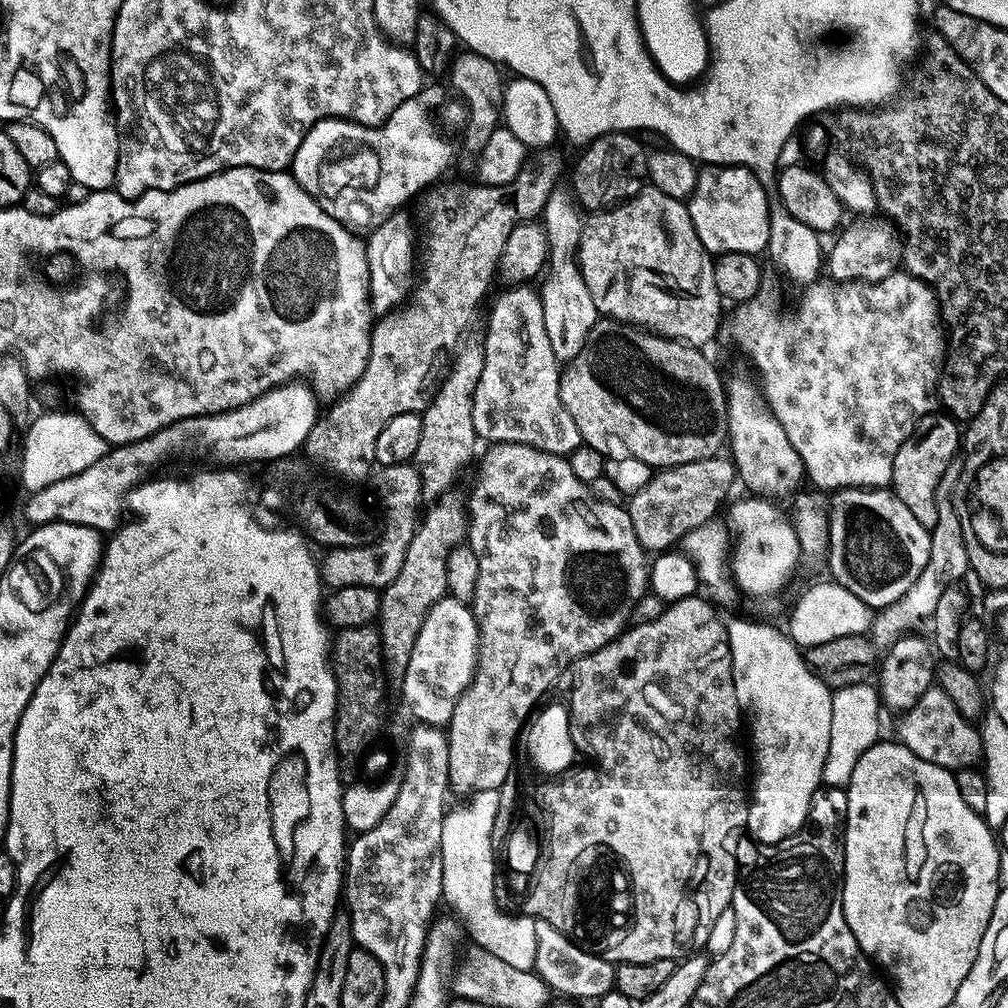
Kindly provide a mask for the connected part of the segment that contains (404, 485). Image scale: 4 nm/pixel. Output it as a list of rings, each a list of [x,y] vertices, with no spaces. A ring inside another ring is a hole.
[[[412,462],[394,466],[382,464],[375,469],[374,480],[380,483],[380,512],[384,515],[384,525],[381,528],[379,525],[378,528],[380,540],[373,539],[369,543],[357,545],[356,548],[331,549],[327,553],[328,557],[319,561],[321,581],[329,589],[366,586],[383,590],[390,582],[394,582],[394,578],[398,578],[398,570],[402,570],[402,561],[406,559],[406,549],[410,546],[410,538],[414,538],[418,527],[418,517],[422,512],[419,470]]]

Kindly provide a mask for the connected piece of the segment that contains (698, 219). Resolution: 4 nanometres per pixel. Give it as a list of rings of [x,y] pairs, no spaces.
[[[710,164],[701,167],[696,174],[696,185],[687,201],[688,213],[698,230],[698,238],[706,251],[713,254],[737,252],[756,256],[763,253],[770,238],[770,218],[766,193],[762,190],[762,179],[753,169],[734,164]]]

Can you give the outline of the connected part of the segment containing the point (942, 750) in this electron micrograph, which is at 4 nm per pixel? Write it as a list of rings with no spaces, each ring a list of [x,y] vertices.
[[[939,686],[928,688],[899,720],[899,743],[918,754],[918,758],[926,758],[926,762],[934,762],[949,770],[968,770],[981,763],[984,751],[979,727],[960,713],[958,706],[950,702]]]

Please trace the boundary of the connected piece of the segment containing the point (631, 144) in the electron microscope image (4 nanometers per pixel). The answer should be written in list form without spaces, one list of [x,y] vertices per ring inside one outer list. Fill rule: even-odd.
[[[608,132],[597,140],[591,141],[576,160],[576,169],[572,172],[572,184],[576,187],[574,200],[581,209],[607,210],[632,196],[637,196],[648,180],[648,152],[636,141],[637,137],[630,132]]]

